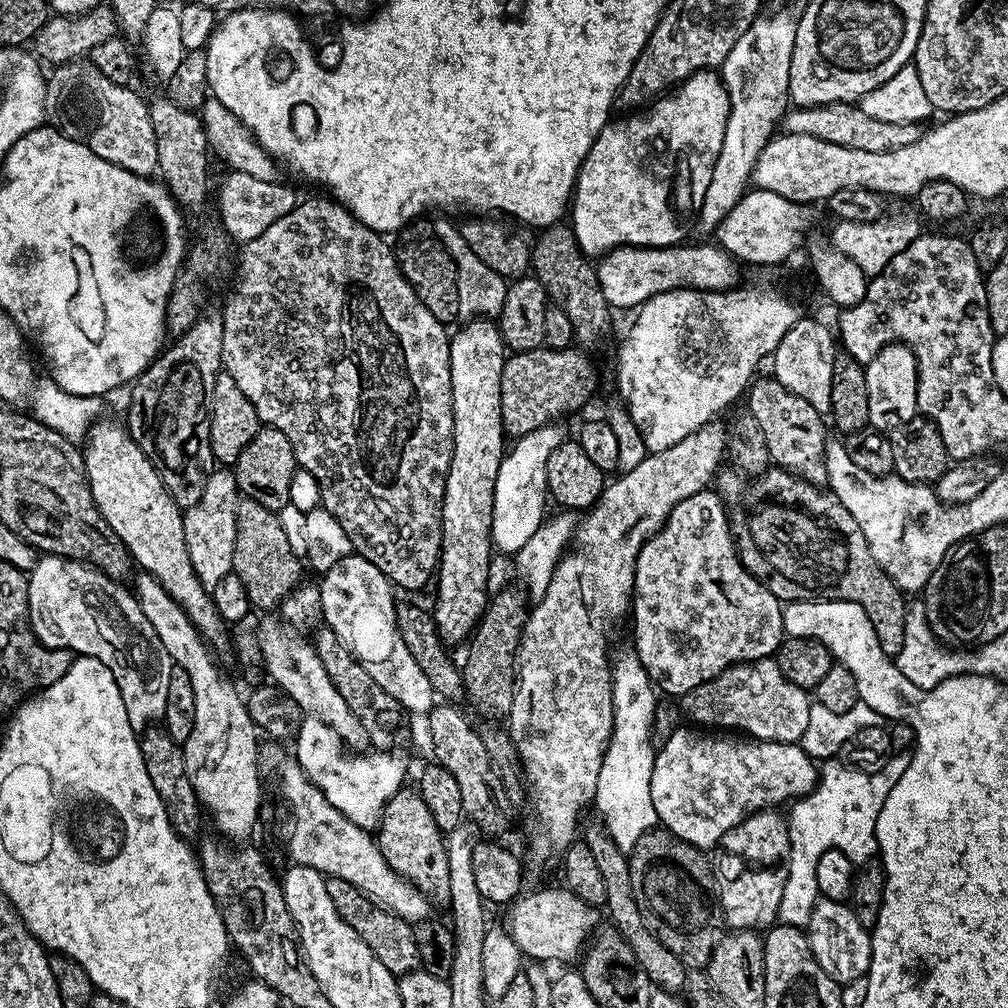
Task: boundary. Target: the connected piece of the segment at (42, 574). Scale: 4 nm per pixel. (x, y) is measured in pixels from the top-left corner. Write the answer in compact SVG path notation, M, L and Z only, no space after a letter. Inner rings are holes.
M41 555L27 577L28 625L36 639L48 648L67 648L76 656L98 658L98 662L114 674L114 682L118 682L118 690L122 690L122 702L126 702L130 726L136 733L143 732L150 722L163 721L166 693L170 691L170 670L174 665L166 646L162 646L162 638L154 634L154 626L150 626L146 614L142 614L136 596L129 589L127 592L123 583L111 580L97 568L61 556Z

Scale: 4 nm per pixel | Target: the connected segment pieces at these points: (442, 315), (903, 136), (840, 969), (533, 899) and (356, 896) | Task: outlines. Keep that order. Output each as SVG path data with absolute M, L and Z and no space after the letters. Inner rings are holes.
M413 222L399 233L400 245L395 245L396 260L400 264L402 274L406 278L406 282L410 282L410 286L418 294L418 298L422 302L422 306L426 306L426 310L430 310L430 314L434 314L434 318L438 318L441 324L451 325L451 320L461 315L458 310L458 282L456 281L456 267L450 258L450 254L446 250L446 246L442 246L442 242L436 237L435 223L420 224L424 222Z
M852 102L820 104L817 108L793 107L785 112L782 128L790 134L810 134L814 138L834 142L834 146L850 146L850 150L871 150L877 154L882 154L882 150L898 150L901 146L910 146L910 142L918 142L922 131L919 123L884 122L872 118Z
M820 898L813 906L806 935L818 966L836 979L837 984L843 986L859 976L867 976L872 957L872 933L862 928L853 907Z
M563 886L557 888L544 888L541 892L532 892L528 897L525 895L517 899L510 908L512 941L517 944L525 957L533 956L530 958L536 962L572 960L575 956L577 959L598 928L597 909L593 905L582 902L582 898L578 898Z
M326 879L326 890L330 890L330 898L338 914L342 914L344 921L356 931L356 936L362 938L362 942L366 942L370 950L374 950L374 958L378 958L378 962L382 962L382 966L386 966L386 970L390 970L393 976L406 976L420 968L418 946L414 942L412 924L409 921L384 908L376 907L368 897L363 896L354 885L345 880Z

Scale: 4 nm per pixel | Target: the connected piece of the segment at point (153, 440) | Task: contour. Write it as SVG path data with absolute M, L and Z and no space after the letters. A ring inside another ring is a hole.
M205 311L198 316L190 329L173 339L149 364L148 371L141 372L131 385L132 401L128 404L128 420L126 419L128 435L144 451L146 458L150 458L170 498L174 498L174 502L182 510L194 506L194 502L202 498L202 490L206 490L208 475L214 470L210 450L210 422L212 421L210 401L214 382L222 370L220 359L222 358L223 325L224 318L219 311Z

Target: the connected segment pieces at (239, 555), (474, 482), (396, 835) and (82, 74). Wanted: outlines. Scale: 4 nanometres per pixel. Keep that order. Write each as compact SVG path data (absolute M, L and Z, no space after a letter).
M247 498L241 499L236 506L232 572L242 578L242 586L246 586L246 594L250 598L252 608L256 610L275 609L279 601L285 600L298 587L302 580L300 575L306 572L301 557L296 556L294 550L290 550L290 541L282 531L279 515Z
M472 318L450 340L450 386L452 387L452 457L446 478L446 490L440 519L440 563L434 619L441 639L449 645L467 641L488 606L488 567L492 564L492 515L494 486L500 462L506 455L506 437L502 426L502 366L506 345L499 327L488 318Z
M401 787L386 802L374 839L382 858L404 880L409 880L433 905L450 901L450 862L445 833L434 822L434 814L422 802L415 787Z
M90 62L61 64L53 67L51 72L47 77L44 103L44 114L51 127L72 140L83 141L90 150L94 150L94 154L98 154L98 158L122 166L134 174L151 177L157 171L158 142L154 142L154 126L148 113L149 101L143 100L135 92L135 87L118 86L118 82L110 82L110 78L106 78L106 74L102 74L102 70L98 70Z

